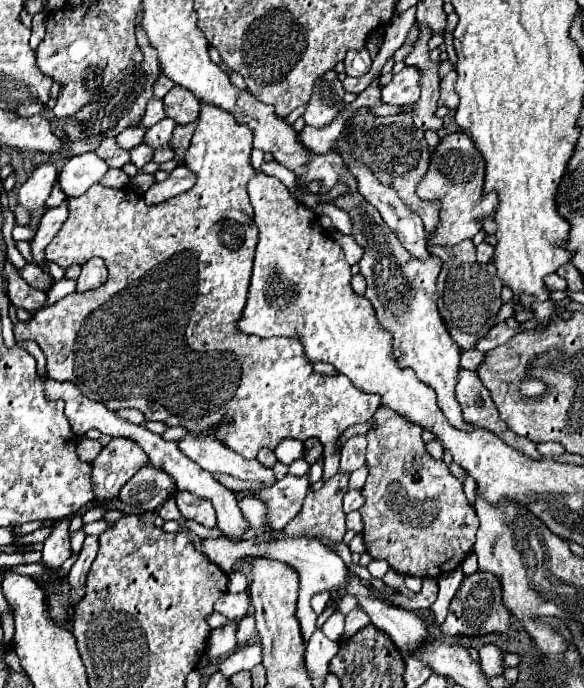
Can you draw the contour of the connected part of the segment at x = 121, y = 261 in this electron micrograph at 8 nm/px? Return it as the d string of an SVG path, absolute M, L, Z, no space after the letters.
M200 101L200 117L198 117L198 127L192 135L188 155L184 159L184 165L198 173L196 185L182 193L176 195L170 201L158 203L158 205L146 205L144 199L130 187L122 189L110 189L104 185L92 185L90 191L86 191L80 197L66 197L68 205L68 219L58 231L58 235L50 241L46 247L46 259L60 265L60 267L70 267L74 263L86 263L92 257L102 257L106 267L108 267L108 281L96 290L88 290L82 293L74 292L56 301L50 307L40 309L30 321L16 321L14 323L14 339L32 339L40 345L40 349L46 355L46 373L50 379L56 381L72 381L88 399L106 403L110 411L118 411L124 407L134 407L140 409L146 417L146 421L164 421L168 425L180 425L186 427L192 433L200 433L208 429L210 425L220 425L216 431L216 439L220 439L226 447L232 451L240 453L244 459L254 459L258 449L270 447L274 449L280 439L292 437L298 441L306 441L308 437L318 437L320 443L324 445L326 453L326 465L324 465L324 475L334 475L338 471L338 455L336 451L336 437L350 425L354 423L364 423L368 421L376 407L380 405L380 395L368 395L356 389L346 375L336 375L336 377L326 377L326 375L316 375L312 371L312 365L304 359L302 345L296 339L286 339L286 337L252 337L246 333L240 333L234 323L240 319L240 313L246 305L246 293L250 285L250 275L252 275L252 261L254 261L254 249L258 241L258 229L254 225L254 209L248 199L246 183L250 181L252 175L256 175L256 169L250 163L250 153L252 153L252 131L244 123L238 123L228 111L222 111L214 107L212 103L202 103Z

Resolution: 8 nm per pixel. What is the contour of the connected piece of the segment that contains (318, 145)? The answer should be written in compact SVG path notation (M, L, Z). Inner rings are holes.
M346 105L346 109L340 113L340 117L336 121L332 121L328 127L322 127L322 129L314 129L314 127L304 127L300 131L300 141L306 143L306 147L314 153L326 153L334 139L342 133L342 121L350 117L350 105Z

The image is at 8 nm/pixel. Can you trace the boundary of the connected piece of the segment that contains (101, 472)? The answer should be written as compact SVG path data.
M112 439L92 463L96 499L114 499L120 487L146 463L148 455L132 439Z

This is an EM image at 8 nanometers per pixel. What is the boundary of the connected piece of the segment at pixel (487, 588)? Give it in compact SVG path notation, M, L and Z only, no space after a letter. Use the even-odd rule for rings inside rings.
M474 571L472 575L466 575L460 589L456 591L454 599L450 601L448 617L440 625L444 635L484 635L484 633L504 633L510 627L510 611L504 605L502 599L502 585L500 579L494 573Z

